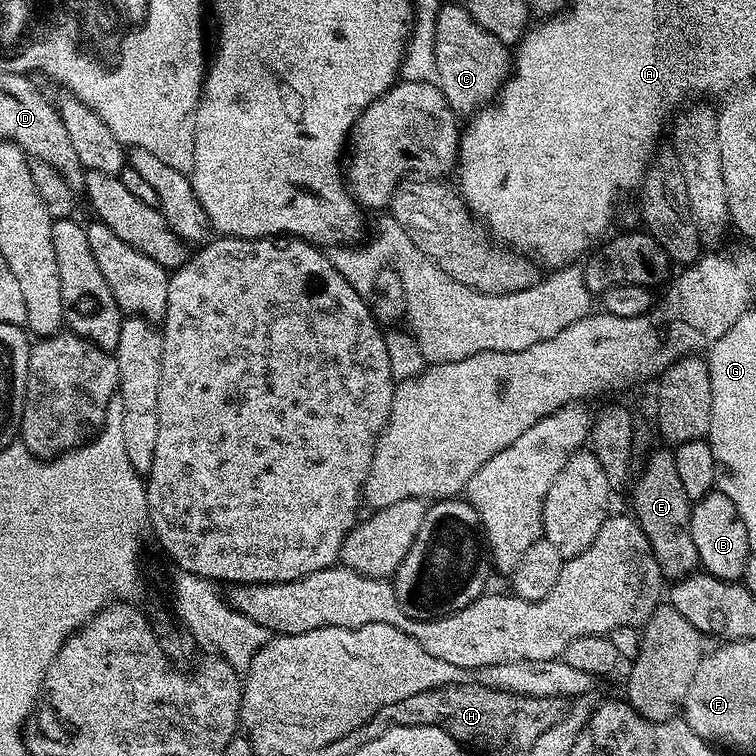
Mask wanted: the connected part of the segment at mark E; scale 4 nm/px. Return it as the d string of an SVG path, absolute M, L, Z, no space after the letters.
M660 446L657 452L649 454L648 461L644 464L644 473L638 478L635 477L631 492L631 511L650 542L661 577L665 581L675 582L692 575L700 563L694 538L690 534L693 501L688 499L686 490L682 490L682 481L678 479L678 466L674 466L674 455L667 447Z

